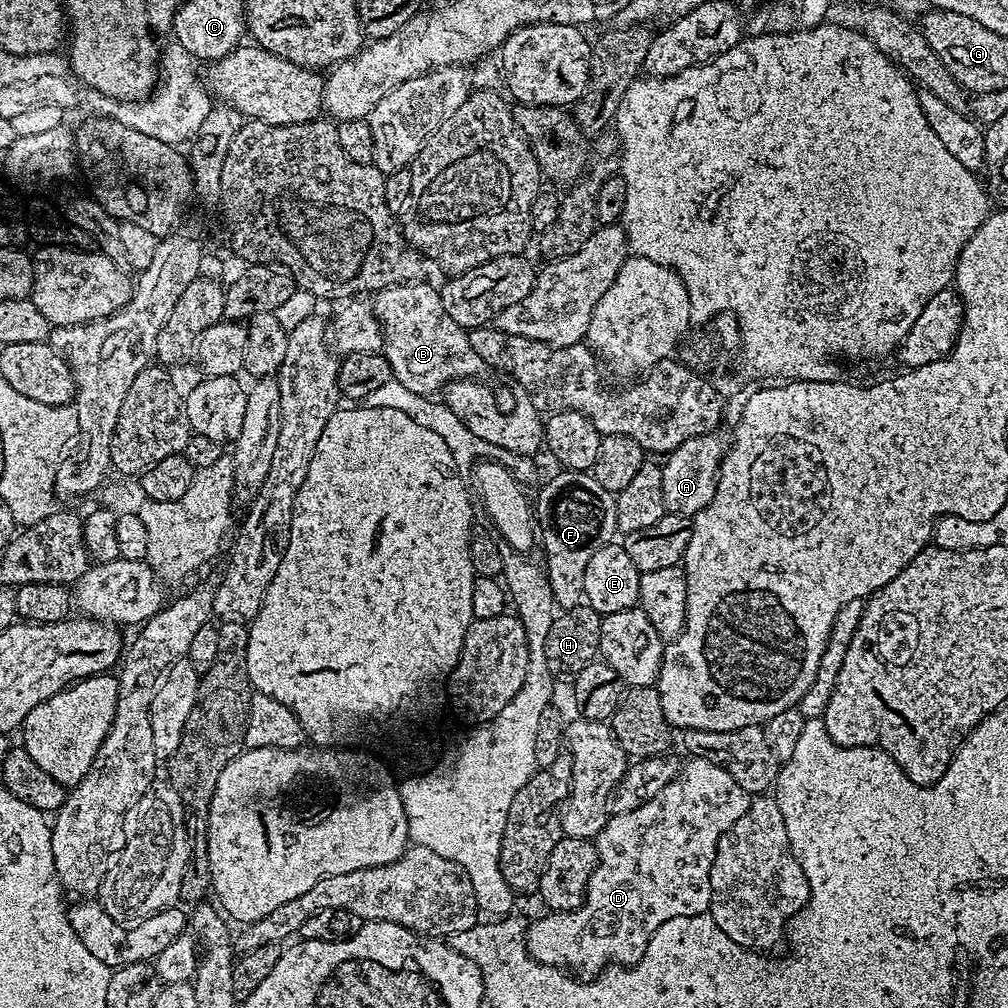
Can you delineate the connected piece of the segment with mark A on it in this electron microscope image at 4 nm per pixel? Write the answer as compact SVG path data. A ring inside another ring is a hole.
M719 431L707 432L698 438L690 438L690 442L682 442L672 452L663 457L662 470L662 502L664 510L670 516L694 517L712 501L712 489L718 473L720 462L726 451L726 440L720 437Z

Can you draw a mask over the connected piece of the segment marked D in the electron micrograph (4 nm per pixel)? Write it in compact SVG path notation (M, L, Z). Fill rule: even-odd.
M685 759L680 773L650 802L642 802L630 814L609 815L602 831L594 837L596 865L590 874L584 900L572 912L548 912L526 928L526 947L531 959L561 969L577 978L595 978L609 966L637 964L648 939L670 918L703 916L710 902L710 866L714 862L718 838L742 814L746 814L750 793L742 790L726 770L714 762Z

